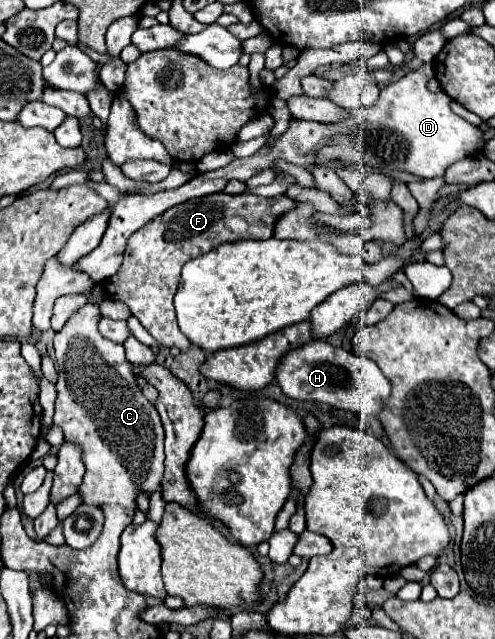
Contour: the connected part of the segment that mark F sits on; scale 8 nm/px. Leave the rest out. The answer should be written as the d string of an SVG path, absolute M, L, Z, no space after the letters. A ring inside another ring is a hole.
M223 191L179 203L173 209L167 209L157 219L153 219L151 225L139 229L135 235L129 237L121 269L111 279L105 281L107 295L115 301L123 301L131 309L131 313L141 321L141 325L155 337L159 345L187 351L191 341L179 331L175 307L173 307L173 295L177 293L177 283L183 265L221 243L237 241L239 237L243 237L233 233L223 223L227 215L241 215L247 219L249 231L245 237L271 239L275 231L275 223L293 207L295 201L289 199L287 195L261 197L253 193L229 195Z

